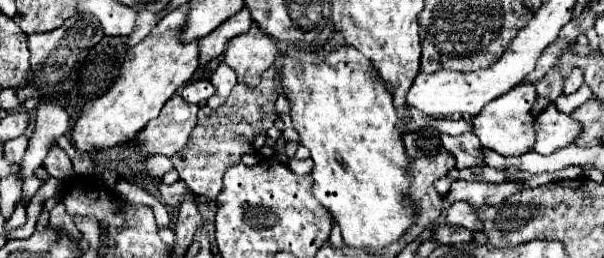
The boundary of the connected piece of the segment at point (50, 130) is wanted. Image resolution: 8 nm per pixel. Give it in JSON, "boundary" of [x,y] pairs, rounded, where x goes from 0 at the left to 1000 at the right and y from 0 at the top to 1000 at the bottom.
{"boundary":[[[66,403],[60,434],[60,481],[56,519],[50,535],[46,581],[40,597],[40,620],[33,636],[33,690],[53,682],[63,643],[70,643],[70,620],[76,612],[83,558],[93,550],[96,527],[109,519],[116,496],[116,450],[113,434],[96,403]]]}

